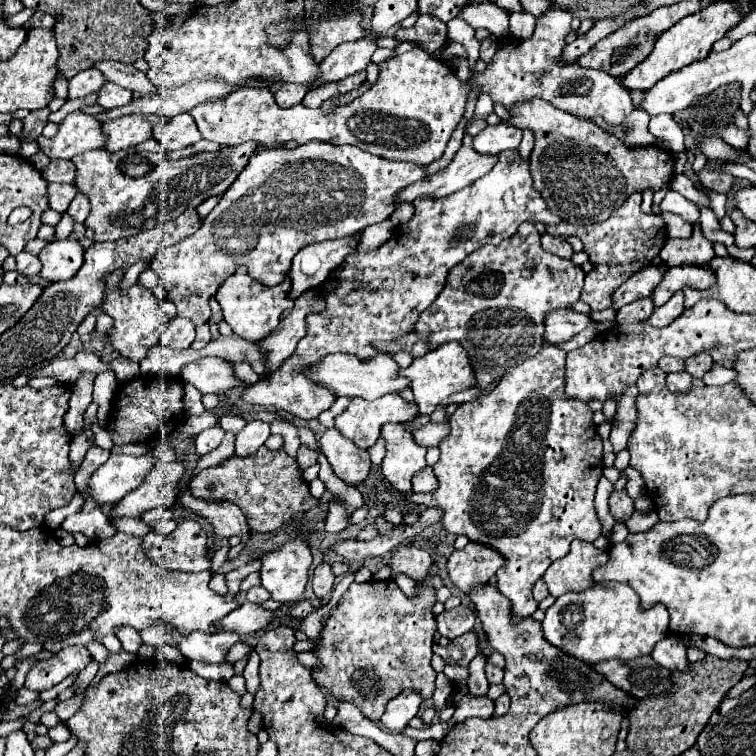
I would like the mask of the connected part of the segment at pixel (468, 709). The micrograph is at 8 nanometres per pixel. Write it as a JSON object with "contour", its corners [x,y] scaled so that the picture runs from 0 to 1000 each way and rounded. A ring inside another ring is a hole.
{"contour":[[[614,918],[611,926],[603,931],[603,942],[598,947],[601,955],[611,955],[619,947],[638,947],[638,950],[648,950],[653,944],[653,929],[646,921],[624,921],[624,918]]]}

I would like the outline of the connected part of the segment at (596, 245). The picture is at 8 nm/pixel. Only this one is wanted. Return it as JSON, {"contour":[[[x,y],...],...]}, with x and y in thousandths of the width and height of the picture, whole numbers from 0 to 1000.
{"contour":[[[836,257],[831,267],[810,283],[802,294],[794,296],[751,296],[743,294],[741,299],[722,299],[722,307],[730,312],[765,312],[772,320],[772,333],[780,339],[780,347],[786,349],[786,357],[775,362],[775,376],[772,376],[772,399],[783,410],[802,410],[810,407],[810,389],[817,378],[823,378],[836,362],[861,349],[868,341],[881,320],[881,299],[876,286],[868,283],[852,283],[847,278],[849,259]]]}

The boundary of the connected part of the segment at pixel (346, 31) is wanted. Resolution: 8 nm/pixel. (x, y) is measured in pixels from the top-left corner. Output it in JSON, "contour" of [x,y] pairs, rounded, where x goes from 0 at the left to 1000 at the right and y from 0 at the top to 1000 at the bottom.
{"contour":[[[460,19],[455,24],[426,26],[418,37],[407,37],[415,79],[426,82],[442,61],[460,56],[460,53],[479,50],[481,40],[476,37],[476,26],[479,26],[476,19]]]}

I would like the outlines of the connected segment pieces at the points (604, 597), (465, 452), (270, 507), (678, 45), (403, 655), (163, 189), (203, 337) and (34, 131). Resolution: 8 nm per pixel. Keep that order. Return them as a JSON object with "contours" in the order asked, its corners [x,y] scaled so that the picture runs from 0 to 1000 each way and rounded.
{"contours":[[[[820,770],[786,772],[786,778],[767,786],[741,788],[717,820],[720,844],[754,868],[762,868],[778,878],[802,873],[833,876],[849,868],[860,868],[868,849],[884,841],[884,807],[878,799],[865,799],[854,807],[847,804],[844,786]]],[[[720,458],[720,463],[714,463],[706,474],[701,474],[698,479],[690,479],[688,484],[683,484],[683,489],[672,489],[672,495],[656,508],[656,513],[627,529],[627,532],[616,532],[608,534],[603,540],[603,545],[598,550],[593,550],[593,561],[595,561],[595,574],[593,579],[587,579],[582,585],[582,608],[574,614],[574,627],[582,638],[577,651],[569,653],[545,653],[545,661],[553,667],[563,667],[563,669],[582,669],[587,675],[587,696],[593,704],[598,706],[616,706],[622,714],[627,717],[640,717],[643,722],[651,722],[653,728],[661,728],[661,733],[667,733],[669,738],[669,749],[667,754],[659,754],[656,767],[659,767],[659,780],[675,791],[677,796],[677,807],[680,815],[688,820],[693,815],[704,815],[706,807],[712,804],[712,796],[704,788],[704,778],[706,770],[712,765],[717,765],[717,759],[725,754],[725,749],[749,735],[751,733],[751,722],[757,714],[767,712],[767,714],[780,714],[786,717],[794,709],[794,690],[788,685],[788,675],[786,675],[786,653],[788,653],[788,638],[796,627],[796,579],[788,571],[788,563],[783,558],[783,542],[775,532],[770,529],[757,529],[757,526],[746,526],[746,497],[749,497],[749,466],[743,460],[735,458]]],[[[347,590],[336,603],[310,603],[294,616],[267,622],[251,635],[251,651],[257,659],[302,661],[312,667],[323,677],[333,704],[365,704],[373,696],[399,685],[405,675],[423,667],[423,659],[410,653],[407,638],[399,632],[394,611],[373,593],[360,598],[352,590]]],[[[947,3],[947,5],[939,5],[937,11],[931,11],[926,19],[915,19],[915,24],[899,26],[894,34],[889,34],[889,40],[878,42],[878,48],[868,56],[865,69],[847,87],[841,87],[836,95],[831,95],[825,103],[820,103],[823,114],[828,119],[854,122],[868,108],[881,103],[884,98],[921,82],[921,79],[929,79],[931,74],[939,71],[942,58],[947,53],[952,53],[968,34],[974,34],[984,24],[984,19],[989,19],[989,13],[992,13],[992,8],[987,8],[981,13],[981,19],[976,19],[974,11],[971,11],[971,3]]],[[[489,767],[489,770],[481,770],[481,772],[466,770],[463,778],[460,778],[460,783],[450,791],[447,802],[439,807],[437,817],[434,817],[431,825],[426,828],[423,841],[415,847],[418,854],[415,854],[413,865],[415,865],[415,868],[421,870],[421,876],[423,876],[421,881],[413,884],[413,894],[415,894],[418,905],[421,905],[421,907],[429,907],[444,926],[450,926],[450,929],[463,929],[463,931],[474,934],[476,942],[479,942],[487,952],[495,952],[495,955],[503,952],[503,944],[508,942],[511,929],[516,929],[519,923],[524,923],[524,921],[526,921],[529,915],[534,915],[534,913],[548,913],[548,915],[553,915],[558,926],[571,923],[571,918],[574,918],[574,897],[577,897],[577,889],[574,889],[569,873],[571,873],[571,844],[574,844],[574,839],[577,839],[577,833],[579,833],[579,823],[577,823],[577,817],[574,817],[574,812],[571,812],[571,802],[574,802],[574,799],[577,799],[577,778],[571,778],[571,775],[550,772],[550,788],[540,791],[540,788],[526,778],[526,772],[524,772],[521,767],[505,767],[505,770],[503,770],[503,767]]],[[[323,188],[323,193],[312,193],[312,196],[296,193],[288,201],[265,201],[265,204],[243,209],[243,212],[222,212],[217,204],[183,201],[180,196],[167,196],[159,201],[143,201],[138,196],[111,201],[106,206],[95,209],[95,214],[101,217],[101,225],[103,225],[98,246],[106,254],[111,254],[122,270],[111,299],[124,304],[124,320],[138,320],[138,317],[169,315],[169,312],[185,310],[190,304],[198,304],[212,294],[230,291],[246,275],[251,275],[251,272],[259,275],[272,262],[302,251],[302,246],[307,246],[307,241],[315,235],[317,225],[323,225],[323,220],[328,217],[328,209],[336,204],[339,196],[341,196],[339,188]]],[[[262,431],[262,434],[259,434],[259,450],[254,452],[254,460],[257,460],[257,463],[265,463],[265,460],[270,460],[278,450],[280,450],[280,444],[278,444],[278,431]]],[[[56,143],[56,146],[45,146],[45,148],[40,148],[40,151],[32,156],[32,169],[29,169],[26,188],[48,185],[48,183],[56,177],[58,167],[61,167],[63,151],[66,151],[63,143]]]]}

